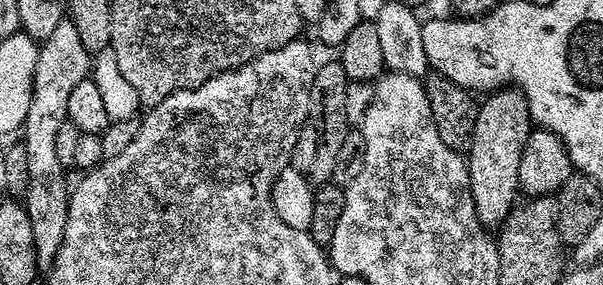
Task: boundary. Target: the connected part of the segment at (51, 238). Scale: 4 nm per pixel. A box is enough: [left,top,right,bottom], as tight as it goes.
[21,17,92,269]

